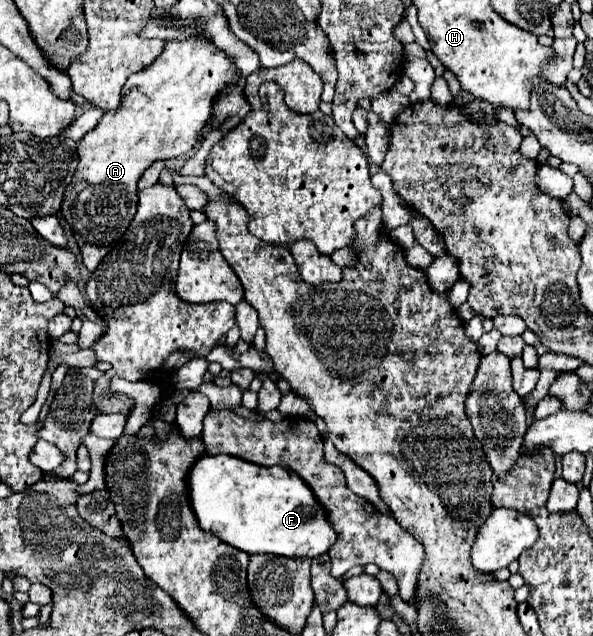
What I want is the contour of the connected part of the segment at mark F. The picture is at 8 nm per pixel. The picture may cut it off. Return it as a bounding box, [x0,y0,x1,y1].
[188,456,336,558]

